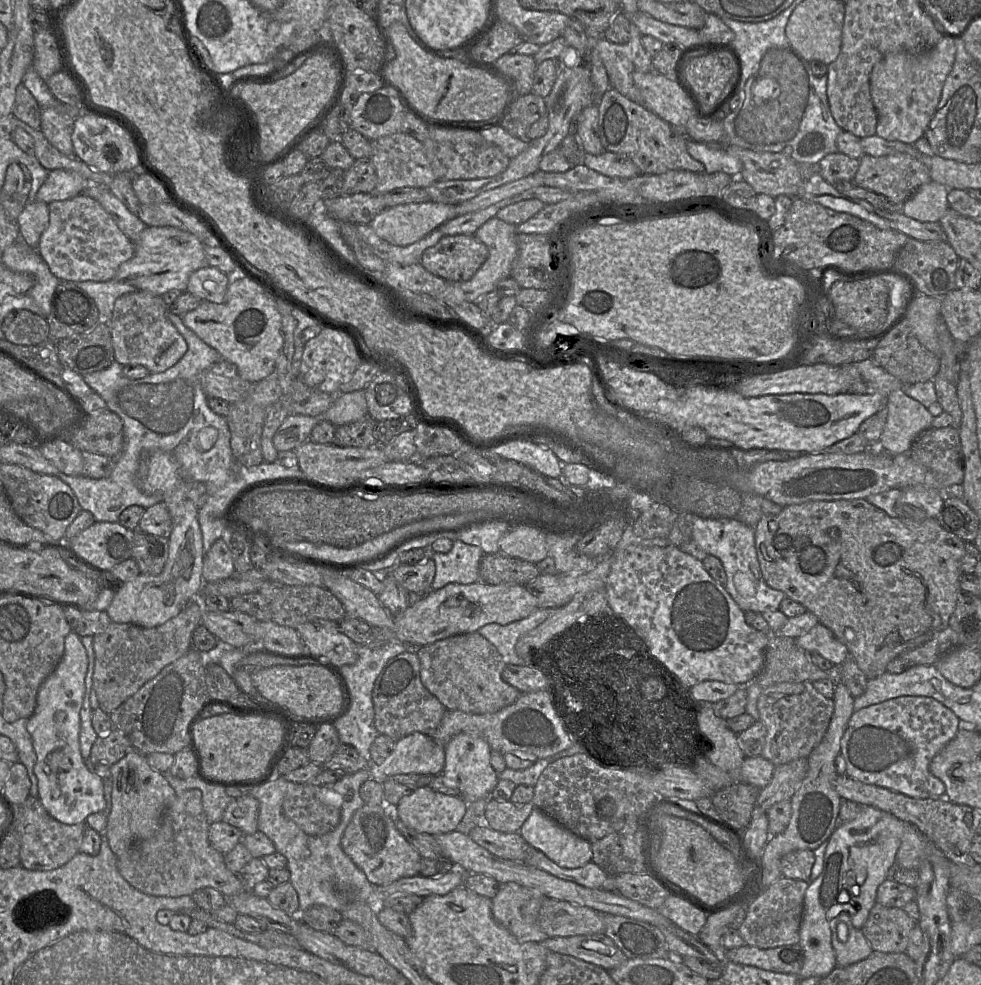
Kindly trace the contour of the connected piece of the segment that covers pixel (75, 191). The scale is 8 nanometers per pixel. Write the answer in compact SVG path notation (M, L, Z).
M63 169L51 170L36 194L36 201L52 201L73 198L88 187L88 181L76 172Z

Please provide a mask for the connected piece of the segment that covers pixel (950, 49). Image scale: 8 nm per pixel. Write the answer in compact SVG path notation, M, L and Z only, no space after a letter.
M944 34L930 50L921 53L892 52L875 64L870 93L877 112L876 135L887 141L914 144L925 135L940 101L945 80L952 70L956 37Z

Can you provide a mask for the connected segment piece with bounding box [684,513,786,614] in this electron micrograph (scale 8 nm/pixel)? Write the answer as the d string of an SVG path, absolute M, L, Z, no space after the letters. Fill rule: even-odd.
M684 513L692 523L692 541L707 555L718 558L725 569L727 582L725 588L739 607L744 611L765 613L779 610L786 595L771 588L764 581L755 548L754 528L743 524L736 518L702 518Z

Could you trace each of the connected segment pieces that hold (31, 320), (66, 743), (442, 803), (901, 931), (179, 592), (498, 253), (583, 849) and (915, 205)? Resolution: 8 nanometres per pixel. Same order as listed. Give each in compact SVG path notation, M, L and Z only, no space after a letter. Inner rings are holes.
M26 309L10 311L4 317L1 329L5 339L16 345L31 346L48 340L46 317Z
M71 631L65 638L64 655L53 673L41 684L33 715L27 721L37 761L38 798L46 811L67 825L85 823L86 818L106 807L103 779L91 773L80 752L80 710L85 695L88 657L81 637Z
M420 787L415 789L409 796L404 797L395 807L390 809L409 828L429 835L439 835L457 831L457 827L462 821L468 803L460 796L450 796L432 790L430 787Z
M876 902L861 930L873 951L902 953L916 925L918 922L903 908L886 907Z
M156 450L153 452L150 452L149 455L145 455L142 459L140 459L140 465L137 471L137 486L138 488L145 494L148 495L161 495L162 496L162 502L164 502L168 508L168 511L170 513L173 528L171 531L170 536L168 537L169 541L169 555L167 558L167 561L165 563L163 571L159 575L148 575L148 574L142 574L140 573L137 577L126 581L122 584L120 584L120 588L115 588L115 595L114 598L107 608L106 612L111 619L111 622L115 623L131 623L140 627L144 628L152 628L159 625L164 624L171 618L177 616L180 611L191 601L194 599L199 599L201 595L201 589L203 586L203 578L202 578L202 568L203 568L203 559L204 559L204 551L203 551L203 538L202 538L202 532L200 529L199 521L198 521L198 508L194 504L194 502L189 498L189 489L193 487L193 483L198 482L185 482L182 477L180 476L180 467L177 461L167 452Z
M493 217L487 220L475 232L474 235L487 246L488 258L473 277L460 284L468 301L477 302L481 297L493 291L501 280L508 278L511 275L512 263L518 253L516 226L517 225L507 223L498 217Z
M536 807L519 833L531 847L561 867L575 869L592 861L591 842L572 833Z
M930 181L915 190L901 206L895 206L906 216L921 222L939 222L949 208L949 189Z

